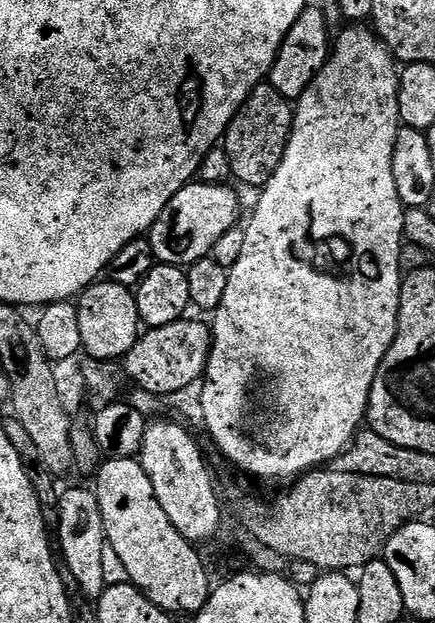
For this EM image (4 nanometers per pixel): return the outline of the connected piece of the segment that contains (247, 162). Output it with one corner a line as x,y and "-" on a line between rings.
268,83
256,85
239,111
225,128
223,148
230,160
230,171
234,178
245,185
264,187
275,175
283,155
287,151
289,136
293,130
294,102
288,101
275,87

